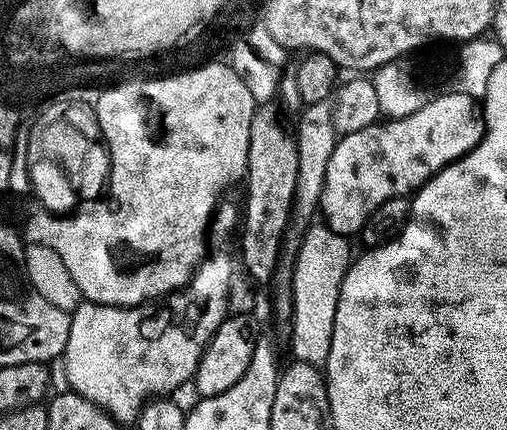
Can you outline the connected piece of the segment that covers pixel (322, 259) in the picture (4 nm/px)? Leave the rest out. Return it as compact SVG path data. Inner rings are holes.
M325 224L307 227L301 240L301 248L294 251L295 271L289 275L293 312L291 329L291 355L297 362L310 366L326 367L329 360L329 344L333 344L333 320L337 316L337 300L341 296L341 284L351 267L353 253L346 237L333 232Z

